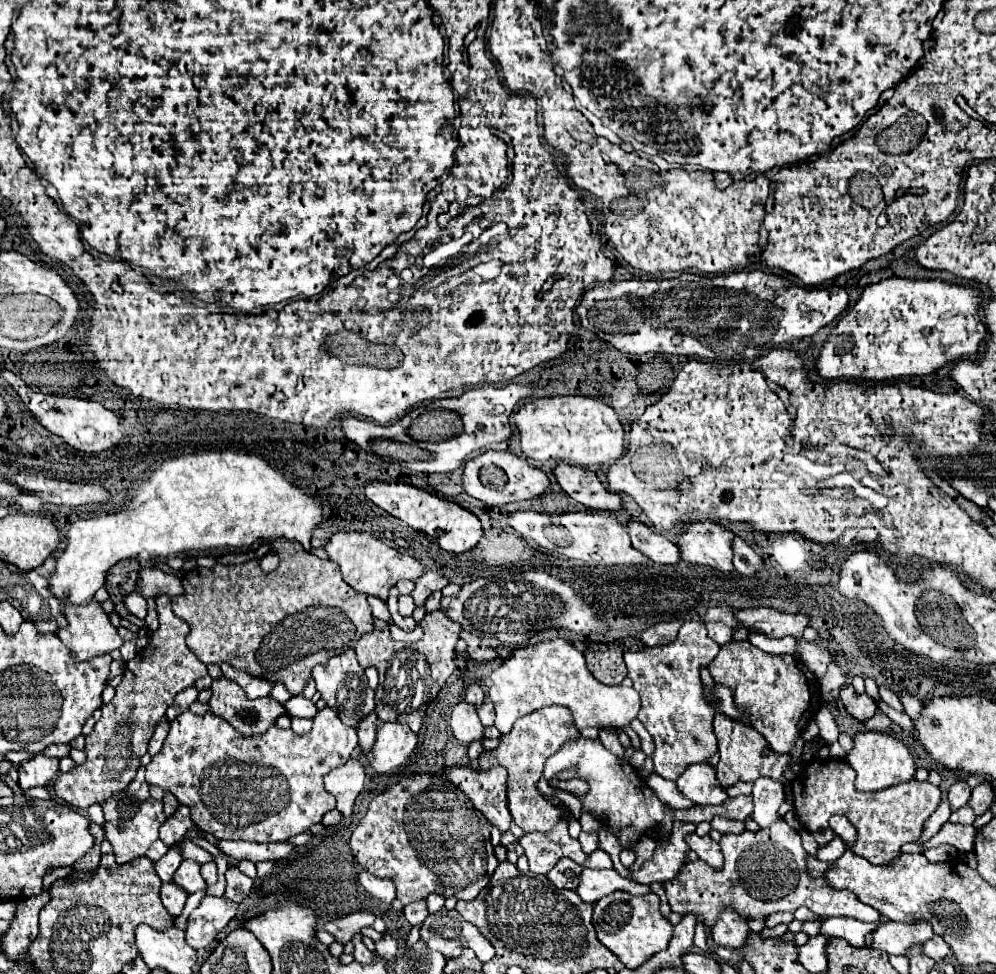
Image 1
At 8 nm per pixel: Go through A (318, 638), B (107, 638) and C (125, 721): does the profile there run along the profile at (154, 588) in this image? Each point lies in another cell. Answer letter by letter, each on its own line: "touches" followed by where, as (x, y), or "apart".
A: touches (183, 590)
B: apart
C: touches (165, 595)

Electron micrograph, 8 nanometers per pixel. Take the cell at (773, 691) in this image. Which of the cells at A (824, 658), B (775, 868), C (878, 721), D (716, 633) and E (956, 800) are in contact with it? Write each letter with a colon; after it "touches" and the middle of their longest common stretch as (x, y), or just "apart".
A: touches (808, 668)
B: apart
C: apart
D: touches (727, 643)
E: apart

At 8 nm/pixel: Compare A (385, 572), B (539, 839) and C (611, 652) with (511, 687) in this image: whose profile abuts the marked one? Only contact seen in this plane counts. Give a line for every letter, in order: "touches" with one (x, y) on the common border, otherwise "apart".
A: apart
B: apart
C: touches (594, 676)

